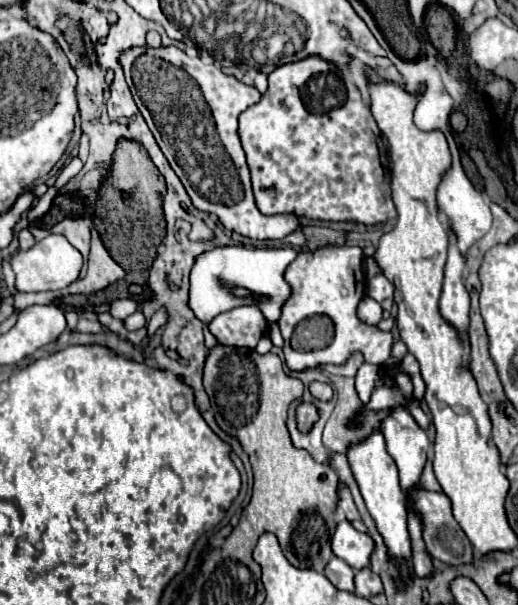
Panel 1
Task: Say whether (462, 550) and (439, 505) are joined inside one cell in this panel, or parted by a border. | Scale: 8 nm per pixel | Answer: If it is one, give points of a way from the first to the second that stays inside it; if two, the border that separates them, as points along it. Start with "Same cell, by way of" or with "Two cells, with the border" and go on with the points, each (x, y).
Same cell, by way of (449, 528)

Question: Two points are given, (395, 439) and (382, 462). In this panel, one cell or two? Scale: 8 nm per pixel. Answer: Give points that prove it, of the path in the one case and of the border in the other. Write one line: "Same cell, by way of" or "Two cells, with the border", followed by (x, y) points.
Two cells, with the border (380, 431), (386, 440), (388, 453), (396, 462), (401, 490), (406, 493)

